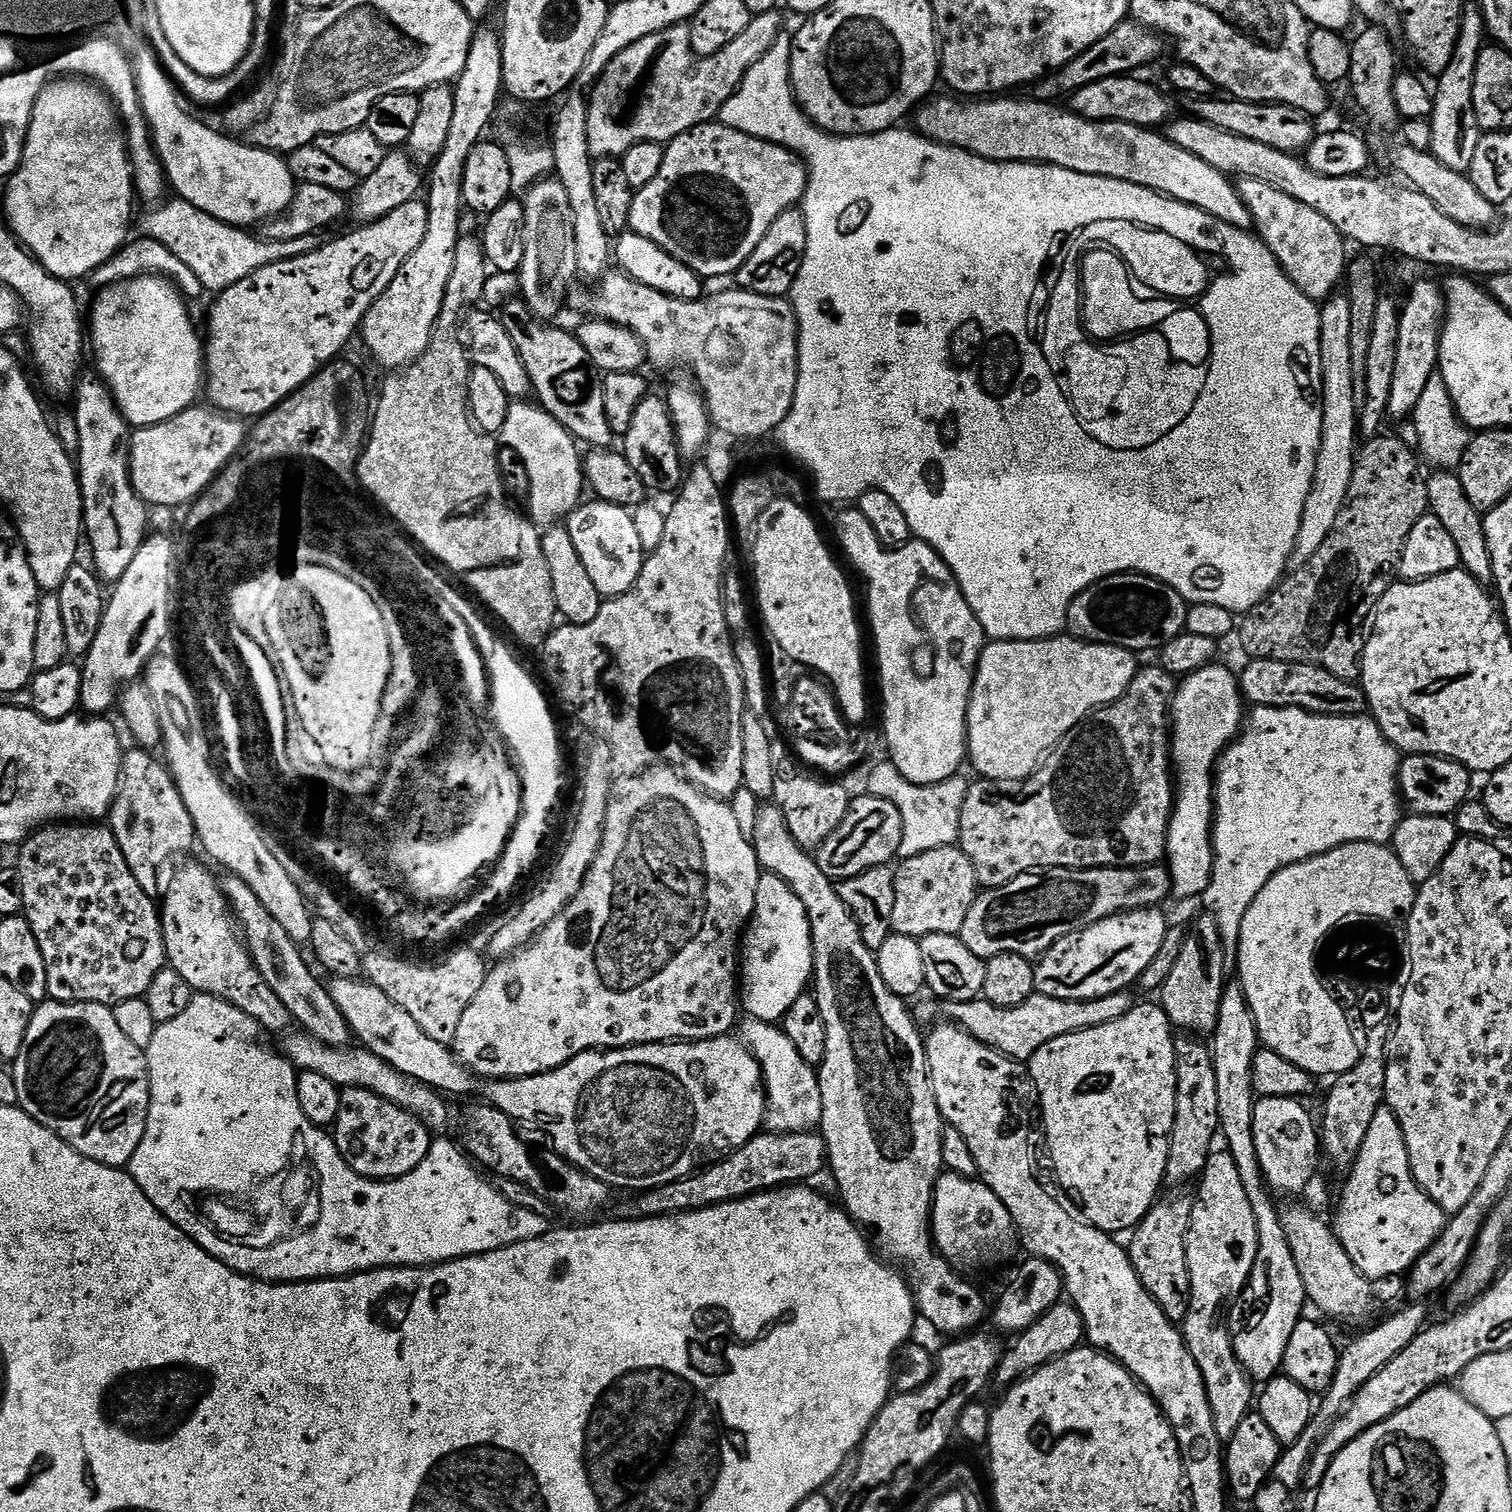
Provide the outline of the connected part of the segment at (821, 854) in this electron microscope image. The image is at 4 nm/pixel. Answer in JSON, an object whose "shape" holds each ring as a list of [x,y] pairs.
{"shape":[[[861,794],[848,805],[848,813],[834,832],[815,853],[818,866],[826,878],[839,882],[854,878],[871,868],[891,865],[892,859],[900,856],[902,846],[902,814],[894,802],[886,802],[877,796]]]}

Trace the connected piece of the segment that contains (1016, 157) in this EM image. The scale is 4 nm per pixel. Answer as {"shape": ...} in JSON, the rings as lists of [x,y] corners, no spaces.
{"shape":[[[984,98],[979,102],[964,102],[968,104],[959,104],[956,100],[936,99],[929,99],[915,113],[915,131],[927,140],[934,140],[937,144],[948,144],[951,148],[961,148],[987,160],[1001,160],[1011,164],[1053,164],[1066,170],[1074,170],[1078,174],[1134,182],[1134,186],[1146,186],[1150,190],[1161,192],[1171,200],[1194,206],[1235,228],[1248,230],[1253,227],[1250,210],[1246,202],[1242,202],[1239,187],[1230,177],[1214,170],[1214,166],[1209,166],[1207,162],[1202,162],[1202,158],[1194,158],[1194,154],[1178,150],[1178,146],[1174,146],[1174,142],[1170,142],[1167,135],[1159,131],[1139,128],[1117,120],[1087,120],[1077,116],[1067,107],[1057,106],[1052,102],[1041,102],[1035,98]]]}

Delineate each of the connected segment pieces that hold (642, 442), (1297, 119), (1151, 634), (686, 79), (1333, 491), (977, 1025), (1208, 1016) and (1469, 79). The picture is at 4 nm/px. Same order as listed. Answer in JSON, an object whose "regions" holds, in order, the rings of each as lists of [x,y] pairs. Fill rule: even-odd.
{"regions":[[[[649,394],[642,406],[638,406],[634,422],[628,433],[623,436],[622,444],[622,454],[628,459],[630,466],[634,466],[634,471],[638,473],[638,478],[642,478],[649,493],[679,492],[686,475],[686,460],[680,455],[680,447],[676,441],[676,426],[668,412],[667,399],[660,397],[659,400],[656,394]]],[[[1235,98],[1216,99],[1193,99],[1191,115],[1198,120],[1210,122],[1210,126],[1218,126],[1218,130],[1230,130],[1230,134],[1239,134],[1241,138],[1254,138],[1254,142],[1262,142],[1265,146],[1274,146],[1274,150],[1293,154],[1303,153],[1313,138],[1313,121],[1308,113],[1291,108],[1288,104],[1258,104]]],[[[1121,572],[1119,576],[1111,576],[1105,580],[1099,580],[1094,586],[1090,586],[1074,602],[1068,611],[1067,631],[1078,640],[1086,640],[1089,644],[1113,644],[1119,648],[1129,648],[1131,652],[1143,654],[1153,648],[1159,650],[1186,629],[1186,614],[1190,605],[1187,600],[1178,594],[1166,582],[1155,580],[1141,572]]],[[[779,11],[762,12],[753,15],[746,34],[738,34],[730,46],[718,50],[716,56],[699,57],[690,44],[688,24],[676,24],[672,28],[662,30],[658,34],[650,34],[650,38],[642,38],[642,42],[634,42],[634,46],[626,46],[622,54],[618,54],[606,66],[590,92],[588,101],[588,133],[590,134],[590,152],[593,159],[617,159],[623,157],[635,144],[654,142],[667,145],[668,141],[694,130],[700,124],[713,123],[719,117],[722,106],[740,89],[750,66],[774,46],[774,42],[782,34]]],[[[1333,294],[1323,301],[1320,308],[1320,353],[1322,354],[1322,386],[1320,409],[1322,410],[1322,438],[1318,446],[1318,458],[1314,466],[1314,482],[1310,494],[1306,494],[1306,506],[1302,506],[1302,522],[1296,539],[1296,549],[1290,561],[1293,569],[1301,568],[1314,554],[1318,546],[1326,542],[1344,500],[1350,490],[1350,478],[1354,474],[1358,451],[1358,377],[1354,374],[1354,358],[1350,351],[1350,302],[1347,295]]],[[[1125,990],[1101,1000],[1067,1000],[1033,994],[1016,1008],[1003,1008],[985,998],[977,998],[970,1002],[945,1003],[943,1019],[965,1028],[978,1042],[998,1050],[1003,1056],[1027,1062],[1038,1050],[1042,1050],[1042,1046],[1046,1046],[1046,1042],[1054,1042],[1054,1038],[1062,1038],[1062,1034],[1074,1034],[1106,1022],[1118,1022],[1122,1014],[1134,1007],[1132,994]]],[[[1211,914],[1203,915],[1197,918],[1196,925],[1192,929],[1190,927],[1187,929],[1184,945],[1178,954],[1178,962],[1174,962],[1174,971],[1170,974],[1170,978],[1166,978],[1166,982],[1160,987],[1158,993],[1158,1003],[1170,1018],[1173,1029],[1197,1038],[1211,1037],[1212,1033],[1216,1031],[1218,1010],[1226,987],[1226,979],[1224,980],[1226,953],[1222,942],[1222,934],[1218,934],[1218,922],[1213,916]]],[[[1475,3],[1463,5],[1461,26],[1458,30],[1457,45],[1454,46],[1453,57],[1443,73],[1438,76],[1432,98],[1432,115],[1430,123],[1431,153],[1442,166],[1450,166],[1450,170],[1467,173],[1470,161],[1474,159],[1474,149],[1482,135],[1478,118],[1474,114],[1474,70],[1478,66],[1480,51],[1486,47],[1486,29],[1484,15]]]]}

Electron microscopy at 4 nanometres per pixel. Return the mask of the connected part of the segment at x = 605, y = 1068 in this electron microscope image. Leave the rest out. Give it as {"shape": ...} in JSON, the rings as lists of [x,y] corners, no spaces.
{"shape":[[[346,977],[335,978],[327,985],[330,998],[334,998],[334,1006],[338,1006],[338,1010],[342,1010],[342,1014],[346,1018],[351,1035],[356,1036],[361,1045],[367,1048],[369,1052],[378,1054],[378,1058],[382,1058],[386,1062],[390,1062],[390,1066],[394,1066],[394,1070],[398,1070],[402,1074],[406,1074],[410,1078],[414,1078],[418,1082],[428,1085],[429,1088],[436,1089],[441,1094],[452,1096],[468,1096],[471,1092],[477,1092],[480,1096],[485,1096],[487,1103],[491,1107],[502,1110],[513,1122],[524,1124],[537,1124],[546,1135],[552,1139],[555,1155],[563,1156],[570,1164],[575,1164],[577,1168],[581,1168],[584,1172],[588,1172],[594,1178],[598,1178],[603,1184],[616,1188],[633,1188],[633,1193],[639,1194],[647,1192],[650,1188],[661,1188],[667,1184],[672,1184],[675,1180],[685,1180],[688,1176],[693,1175],[697,1171],[700,1159],[704,1156],[707,1148],[717,1148],[720,1154],[727,1153],[729,1150],[740,1148],[746,1142],[750,1142],[756,1136],[761,1135],[762,1129],[766,1124],[768,1114],[768,1089],[764,1085],[764,1071],[760,1069],[760,1063],[752,1057],[752,1052],[747,1044],[739,1039],[735,1040],[735,1035],[729,1034],[719,1036],[713,1040],[690,1040],[687,1042],[673,1042],[670,1044],[635,1044],[629,1048],[609,1048],[607,1050],[593,1050],[583,1052],[575,1056],[570,1062],[566,1062],[561,1068],[555,1068],[549,1072],[543,1072],[537,1076],[519,1076],[513,1080],[488,1080],[485,1082],[475,1072],[471,1072],[465,1064],[460,1061],[460,1057],[447,1044],[439,1044],[434,1042],[430,1035],[414,1022],[414,1018],[410,1016],[392,1002],[378,988],[378,986],[369,983],[367,979],[357,978],[348,979]]]}

